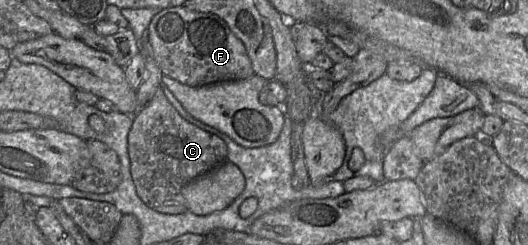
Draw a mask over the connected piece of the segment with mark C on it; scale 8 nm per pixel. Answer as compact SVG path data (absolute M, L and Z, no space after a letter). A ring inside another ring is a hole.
M161 86L150 102L133 115L128 134L130 170L139 198L163 214L188 211L182 196L183 186L227 161L226 143L183 119L168 102Z

